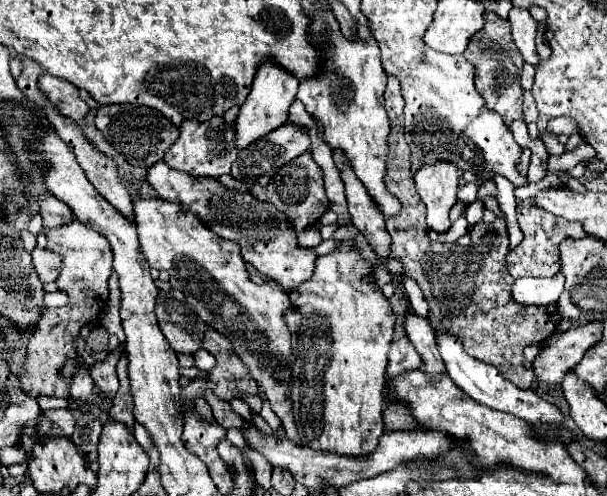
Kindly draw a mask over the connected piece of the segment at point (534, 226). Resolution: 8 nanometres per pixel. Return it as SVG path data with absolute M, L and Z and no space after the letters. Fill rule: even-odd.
M533 199L517 201L517 221L521 225L525 239L521 241L521 245L511 249L507 255L507 265L509 265L509 273L513 279L551 277L551 275L559 273L559 269L561 269L561 253L559 253L561 241L565 237L585 237L587 235L584 229L581 229L581 223L565 221L563 217L557 217L557 215L537 207L533 203Z

